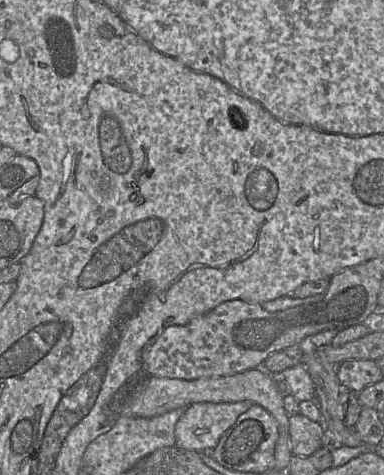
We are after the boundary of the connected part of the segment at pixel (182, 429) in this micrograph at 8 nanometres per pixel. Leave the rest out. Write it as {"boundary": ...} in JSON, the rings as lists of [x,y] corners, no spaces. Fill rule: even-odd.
{"boundary":[[[201,402],[188,406],[175,426],[175,447],[196,452],[214,449],[225,431],[253,404]]]}

